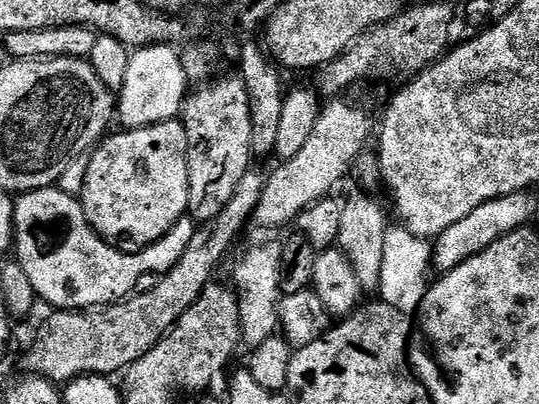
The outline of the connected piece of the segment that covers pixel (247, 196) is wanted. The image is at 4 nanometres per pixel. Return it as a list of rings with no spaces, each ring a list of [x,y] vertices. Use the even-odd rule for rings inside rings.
[[[263,172],[244,173],[242,179],[238,179],[238,187],[234,187],[234,195],[230,195],[230,203],[222,207],[213,221],[203,222],[197,228],[194,239],[190,239],[190,247],[186,247],[186,255],[182,255],[172,270],[157,280],[160,282],[149,293],[137,292],[127,301],[107,306],[103,311],[53,312],[48,326],[41,331],[40,338],[29,347],[24,357],[25,367],[32,372],[29,374],[53,383],[67,383],[92,373],[119,374],[142,359],[146,351],[154,348],[170,330],[175,329],[182,315],[194,307],[204,288],[213,284],[215,277],[212,276],[220,260],[227,255],[228,248],[235,243],[244,224],[255,214],[258,199],[262,199],[265,180]]]

